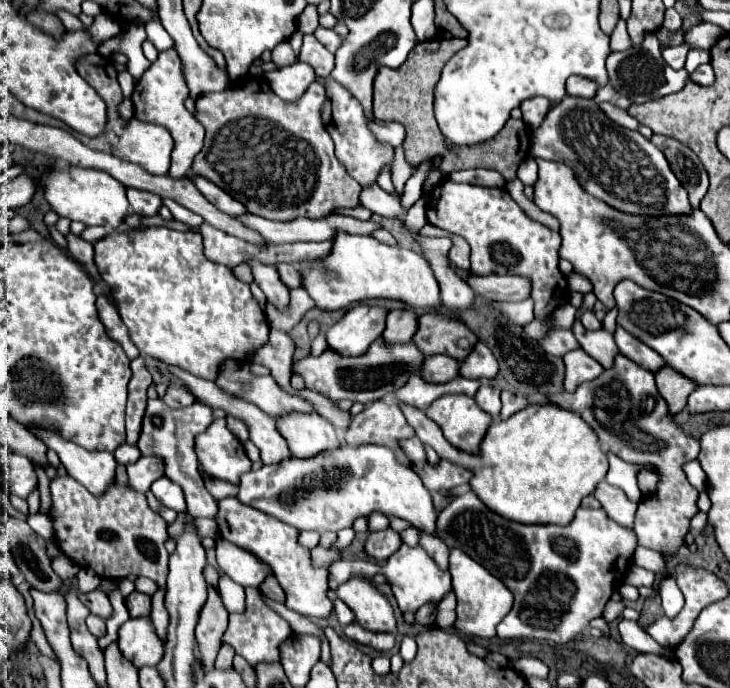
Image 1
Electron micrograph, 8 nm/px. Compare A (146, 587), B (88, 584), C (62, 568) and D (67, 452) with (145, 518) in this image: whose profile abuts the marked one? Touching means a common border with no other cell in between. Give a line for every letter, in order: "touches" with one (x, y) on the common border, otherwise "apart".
A: touches (150, 579)
B: touches (92, 571)
C: touches (72, 560)
D: touches (86, 487)

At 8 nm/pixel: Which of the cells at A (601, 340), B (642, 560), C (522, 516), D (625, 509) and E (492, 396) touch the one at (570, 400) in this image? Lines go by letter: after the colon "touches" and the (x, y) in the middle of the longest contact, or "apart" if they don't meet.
A: touches (614, 363)
B: touches (650, 548)
C: touches (586, 423)
D: touches (635, 516)
E: apart

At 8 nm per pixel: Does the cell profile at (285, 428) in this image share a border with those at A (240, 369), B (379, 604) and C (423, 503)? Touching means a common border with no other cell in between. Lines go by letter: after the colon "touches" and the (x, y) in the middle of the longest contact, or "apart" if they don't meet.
A: touches (295, 412)
B: apart
C: touches (318, 454)

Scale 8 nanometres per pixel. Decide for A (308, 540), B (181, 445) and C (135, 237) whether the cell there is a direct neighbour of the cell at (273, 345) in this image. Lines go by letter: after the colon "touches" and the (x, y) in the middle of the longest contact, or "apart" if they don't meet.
A: apart
B: apart
C: touches (261, 345)

